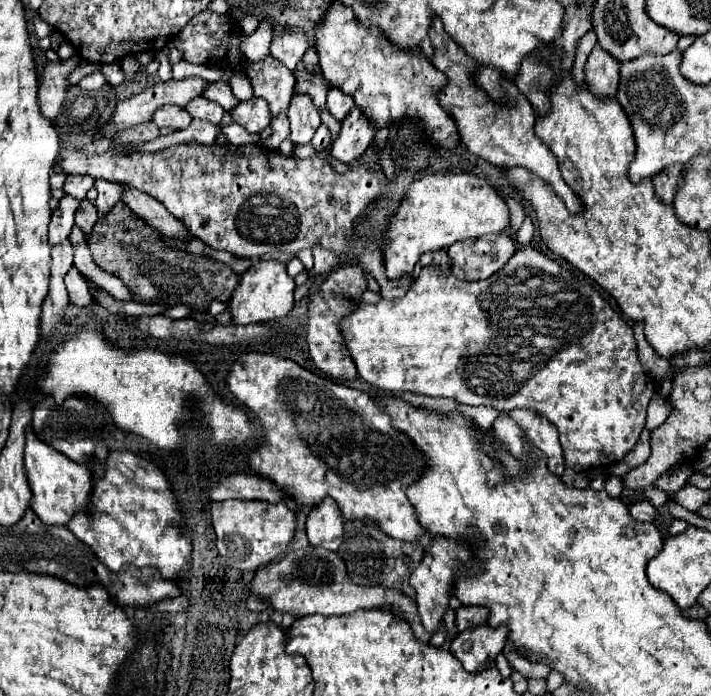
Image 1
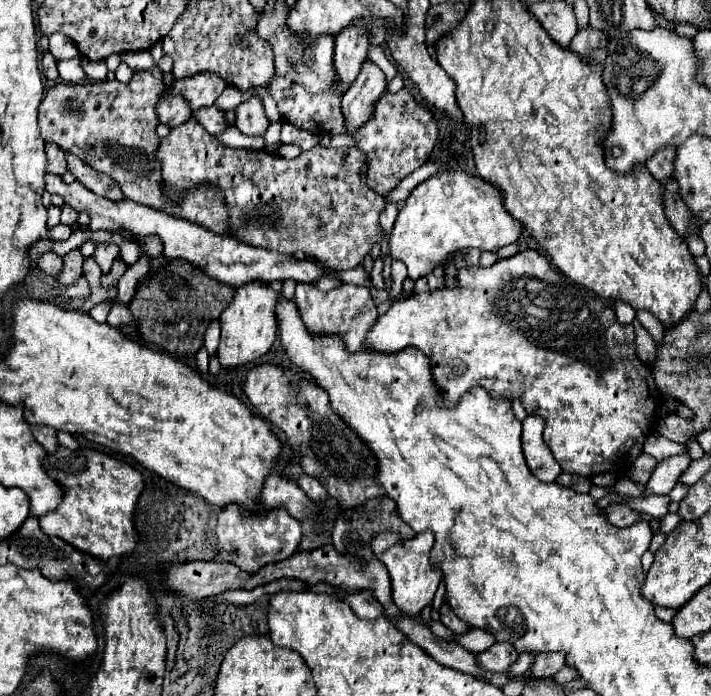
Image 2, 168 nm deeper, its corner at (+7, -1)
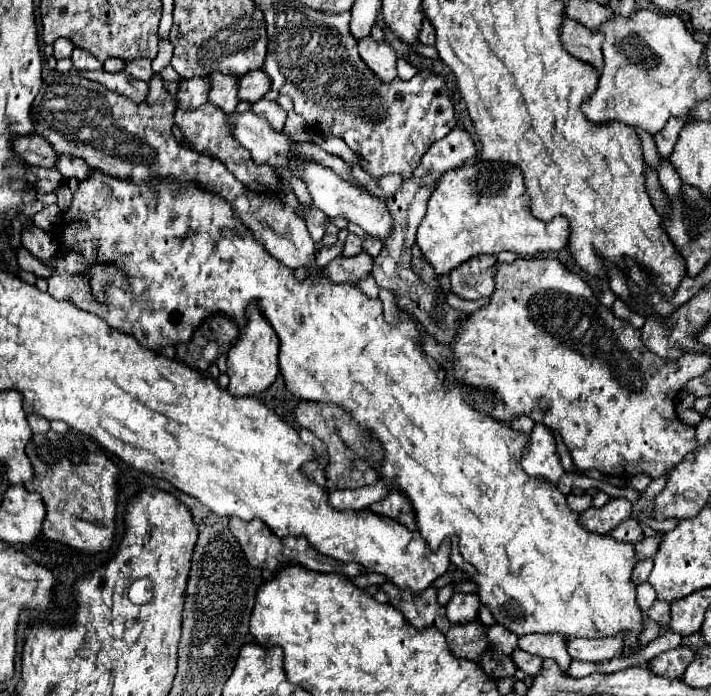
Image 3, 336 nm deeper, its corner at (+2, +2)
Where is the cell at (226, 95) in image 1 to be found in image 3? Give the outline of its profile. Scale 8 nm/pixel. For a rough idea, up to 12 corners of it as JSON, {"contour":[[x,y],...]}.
{"contour":[[265,71],[239,79],[239,99],[259,101],[271,89]]}

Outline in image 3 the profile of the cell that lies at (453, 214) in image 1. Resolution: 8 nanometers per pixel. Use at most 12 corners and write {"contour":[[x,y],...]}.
{"contour":[[519,169],[441,177],[417,229],[437,275],[477,255],[565,251]]}

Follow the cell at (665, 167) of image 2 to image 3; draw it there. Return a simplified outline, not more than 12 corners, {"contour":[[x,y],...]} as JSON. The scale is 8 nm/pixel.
{"contour":[[669,119],[661,133],[653,135],[659,155],[669,157],[683,123]]}

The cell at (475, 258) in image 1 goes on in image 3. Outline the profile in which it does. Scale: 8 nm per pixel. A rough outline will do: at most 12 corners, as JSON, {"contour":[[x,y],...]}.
{"contour":[[481,255],[449,273],[461,299],[493,295],[495,255]]}

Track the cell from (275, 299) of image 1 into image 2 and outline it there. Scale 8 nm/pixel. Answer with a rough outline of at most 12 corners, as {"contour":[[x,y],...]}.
{"contour":[[268,282],[236,288],[220,316],[224,368],[264,356],[278,332]]}

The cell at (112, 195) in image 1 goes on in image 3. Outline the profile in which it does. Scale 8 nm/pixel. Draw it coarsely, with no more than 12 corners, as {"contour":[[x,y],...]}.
{"contour":[[25,247],[17,249],[21,269],[37,277],[49,277],[49,269],[41,265]]}

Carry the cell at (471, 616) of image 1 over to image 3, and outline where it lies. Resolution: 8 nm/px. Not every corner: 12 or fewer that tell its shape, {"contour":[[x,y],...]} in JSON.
{"contour":[[455,593],[447,603],[451,623],[477,617],[481,603],[475,593]]}

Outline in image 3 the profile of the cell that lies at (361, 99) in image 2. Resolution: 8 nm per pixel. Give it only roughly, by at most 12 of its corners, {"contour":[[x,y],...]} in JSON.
{"contour":[[359,41],[359,55],[379,79],[397,77],[397,55],[387,41]]}

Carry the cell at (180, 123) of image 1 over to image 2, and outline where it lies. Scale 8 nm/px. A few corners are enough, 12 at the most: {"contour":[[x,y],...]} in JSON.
{"contour":[[182,96],[158,102],[160,124],[176,128],[192,116]]}

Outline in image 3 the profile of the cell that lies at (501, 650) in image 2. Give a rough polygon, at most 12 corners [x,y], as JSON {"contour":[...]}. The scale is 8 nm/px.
{"contour":[[517,649],[513,657],[525,675],[535,677],[543,659]]}

